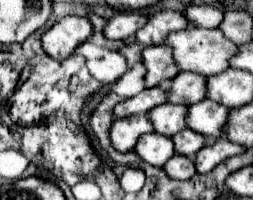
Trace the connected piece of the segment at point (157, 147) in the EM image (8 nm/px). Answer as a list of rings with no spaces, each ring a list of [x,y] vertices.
[[[144,134],[142,138],[138,138],[134,150],[144,162],[152,166],[164,166],[174,156],[172,140],[168,136],[158,136],[158,134]]]

